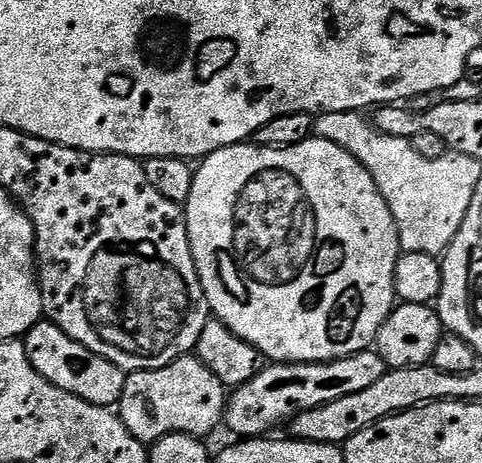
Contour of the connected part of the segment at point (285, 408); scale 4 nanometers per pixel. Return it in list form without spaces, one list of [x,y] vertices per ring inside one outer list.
[[[375,349],[359,351],[345,359],[331,359],[328,363],[272,363],[265,366],[258,377],[231,392],[226,403],[226,427],[228,423],[236,437],[267,436],[271,432],[268,430],[278,426],[283,419],[290,421],[306,409],[338,401],[338,397],[359,393],[361,389],[370,389],[385,370],[384,358]]]

